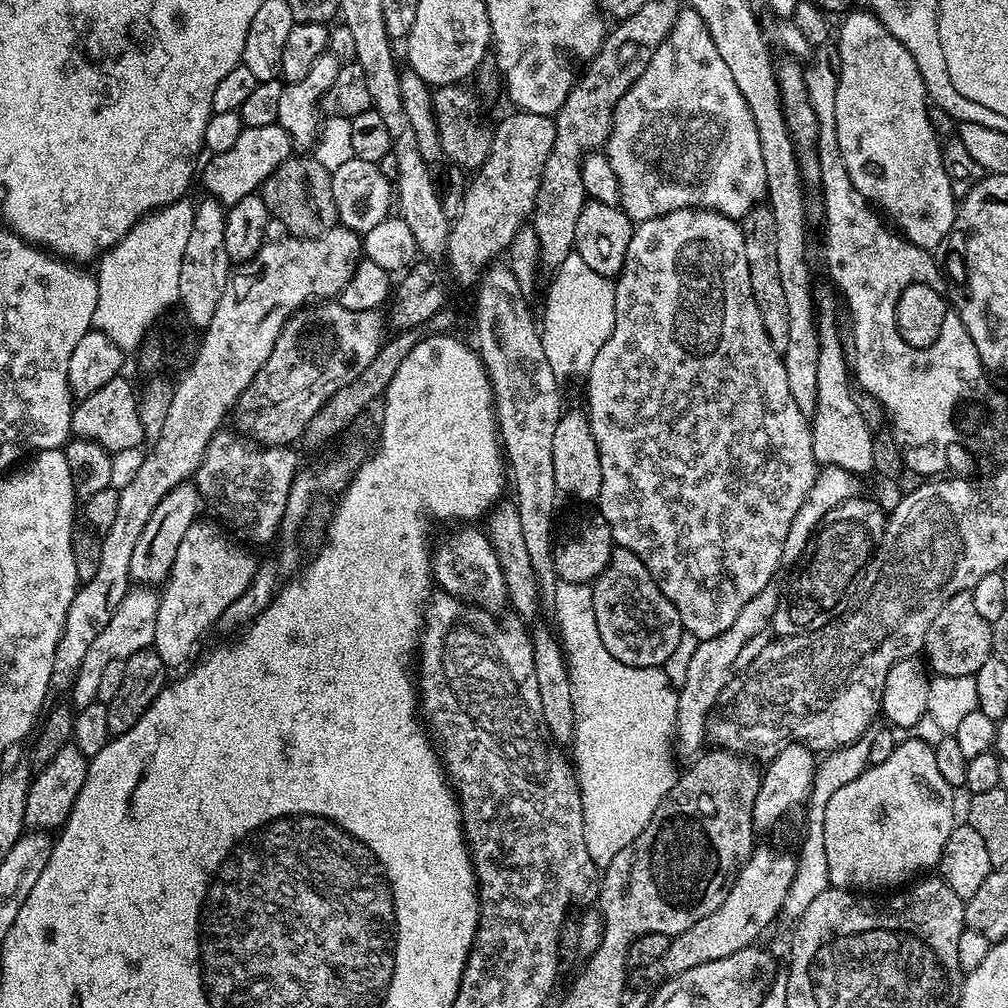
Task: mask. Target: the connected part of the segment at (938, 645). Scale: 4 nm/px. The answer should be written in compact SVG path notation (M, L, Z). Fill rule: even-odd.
M971 591L958 593L946 602L928 627L922 652L929 669L944 678L973 677L993 655L991 623L978 615Z

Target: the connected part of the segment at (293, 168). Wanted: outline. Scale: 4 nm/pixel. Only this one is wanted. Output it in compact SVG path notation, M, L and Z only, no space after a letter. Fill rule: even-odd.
M311 155L289 156L286 162L282 162L282 166L274 170L274 174L264 179L258 194L266 202L271 219L280 220L293 237L313 240L326 234L326 230L337 227L332 172Z

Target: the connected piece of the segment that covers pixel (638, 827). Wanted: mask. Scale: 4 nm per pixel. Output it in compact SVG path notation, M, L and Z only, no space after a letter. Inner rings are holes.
M561 619L554 620L554 628L562 643L572 683L576 721L570 756L584 807L586 848L597 869L603 870L646 830L650 818L654 818L658 806L676 784L678 771L672 765L672 754L679 691L672 686L663 667L635 668L628 664L628 676L632 676L632 680L628 680L628 692L624 692L624 688L616 692L616 688L608 684L608 680L612 680L608 660L604 660L604 668L588 660L588 656L596 656L596 652L588 652L588 644L596 640L598 622L592 624L592 636L568 632ZM576 644L580 644L580 652L576 652ZM608 688L612 688L612 692L608 692Z

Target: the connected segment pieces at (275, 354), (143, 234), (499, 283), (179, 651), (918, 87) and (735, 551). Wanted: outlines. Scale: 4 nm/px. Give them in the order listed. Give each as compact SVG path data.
M317 302L311 306L305 306L292 316L289 316L282 334L278 334L278 342L274 342L274 350L270 350L270 358L266 358L266 366L262 366L262 370L258 370L254 382L250 382L247 390L240 395L240 403L238 405L238 413L240 412L239 431L251 437L256 444L270 448L291 445L294 442L291 440L299 441L304 435L306 426L322 410L322 406L326 406L326 402L330 402L330 398L334 398L334 394L338 394L338 390L342 390L344 386L350 386L350 382L354 382L354 378L358 378L362 374L362 370L366 370L366 366L370 366L370 362L374 362L374 358L380 353L380 347L383 346L386 339L386 333L384 333L386 316L385 313L384 316L382 313L383 311L375 308L355 312L354 310L346 310L338 302Z
M191 199L176 200L165 208L149 212L126 233L118 243L99 257L100 269L94 275L98 286L98 306L94 306L92 327L100 331L121 349L124 354L135 353L144 342L144 337L152 331L160 316L172 303L179 301L179 278L181 277L182 256L186 242L194 229L195 207Z
M494 264L481 277L480 282L476 286L476 345L477 353L484 364L484 368L488 372L488 377L491 378L493 403L496 406L497 427L500 429L501 445L505 452L506 464L510 473L510 480L514 482L514 503L516 509L519 511L519 518L521 519L522 534L525 536L526 550L529 551L529 557L531 556L549 556L553 552L554 547L554 512L556 510L556 498L559 499L560 493L557 488L556 478L554 476L554 459L553 459L553 437L556 428L559 424L560 417L564 414L564 408L562 408L562 396L558 390L560 388L560 382L554 376L552 367L546 358L544 353L544 346L542 342L541 331L539 325L534 322L534 318L530 312L530 302L522 296L520 287L514 278L514 274L510 271L507 265Z
M205 518L192 523L175 554L174 566L165 581L159 597L155 638L152 645L167 669L185 667L190 661L198 640L213 626L219 623L220 616L245 593L253 582L254 574L259 568L259 559L248 549L236 542L217 521L210 522Z
M852 10L841 20L844 21L840 24L840 37L836 40L837 57L835 56L835 59L838 61L838 98L834 101L834 118L836 119L836 133L838 134L838 146L842 154L842 162L846 162L846 174L850 174L850 182L854 182L854 190L858 190L858 194L862 194L869 204L875 206L888 220L889 218L892 219L901 228L896 227L905 240L908 240L915 247L935 250L934 248L938 247L939 244L941 247L947 241L950 230L954 226L958 198L950 186L950 178L946 174L942 162L944 150L941 137L936 137L936 128L932 125L931 118L928 117L930 101L926 86L922 82L922 74L918 70L910 50L906 50L906 46L902 46L902 42L898 42L898 38L894 38L894 34L890 34L890 30L886 30L886 26L882 26L882 22L875 14L867 10Z
M683 208L681 212L672 212L669 216L639 221L630 238L629 249L626 250L625 264L614 283L616 317L613 333L598 350L586 375L586 417L601 460L602 484L598 514L609 524L615 543L638 554L646 570L650 570L662 594L677 608L680 620L684 623L684 632L695 636L698 641L712 639L731 626L739 611L759 591L771 585L774 580L772 575L782 568L783 543L786 542L790 524L810 493L810 488L814 486L817 476L812 425L809 417L798 410L798 396L795 391L792 393L788 368L784 365L785 357L776 352L774 346L770 346L766 326L762 326L762 314L758 314L758 306L750 290L750 266L746 262L744 229L737 221L721 212L703 208Z

